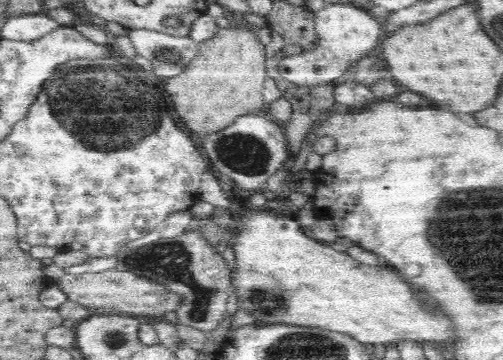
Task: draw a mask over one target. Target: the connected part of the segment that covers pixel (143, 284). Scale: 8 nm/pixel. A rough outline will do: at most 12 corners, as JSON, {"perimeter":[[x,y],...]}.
{"perimeter":[[123,273],[65,274],[67,299],[105,313],[155,318],[181,296]]}

